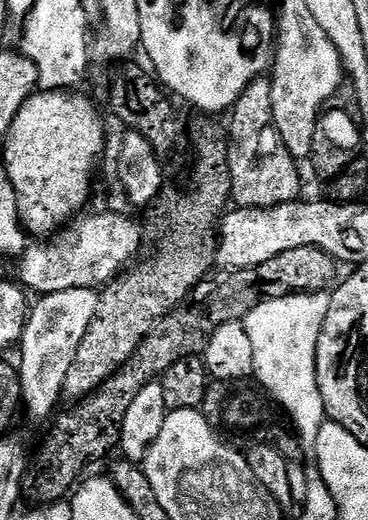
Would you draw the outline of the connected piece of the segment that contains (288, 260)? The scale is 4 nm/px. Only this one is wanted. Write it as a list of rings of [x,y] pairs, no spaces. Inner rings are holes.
[[[294,247],[294,251],[282,251],[282,255],[266,259],[266,263],[258,263],[258,267],[213,272],[199,281],[194,299],[167,313],[110,379],[102,382],[89,397],[77,400],[69,413],[62,414],[60,418],[57,416],[51,422],[52,430],[45,435],[40,454],[34,457],[36,478],[32,481],[32,489],[36,492],[37,502],[63,502],[81,480],[80,472],[91,461],[106,456],[112,448],[115,450],[119,446],[123,417],[140,390],[160,378],[170,366],[178,363],[178,359],[203,354],[218,327],[231,321],[243,321],[250,310],[264,301],[282,299],[291,293],[327,290],[327,285],[337,280],[336,268],[337,262],[326,251],[314,247]]]

